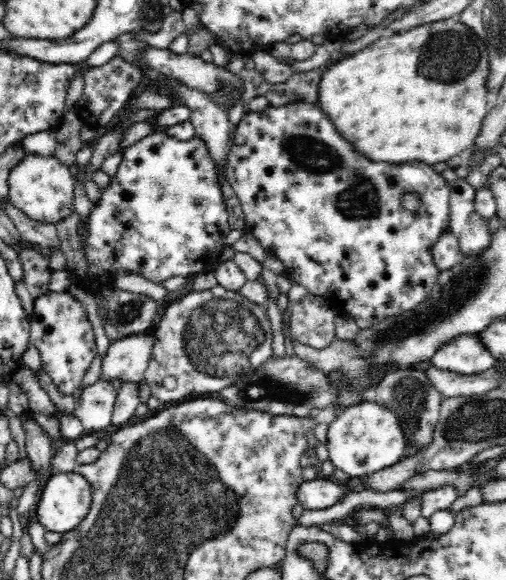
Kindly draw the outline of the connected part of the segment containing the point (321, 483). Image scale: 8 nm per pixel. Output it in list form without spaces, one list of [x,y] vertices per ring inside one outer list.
[[[320,476],[312,481],[303,481],[296,495],[304,509],[328,509],[349,492],[344,483]]]

